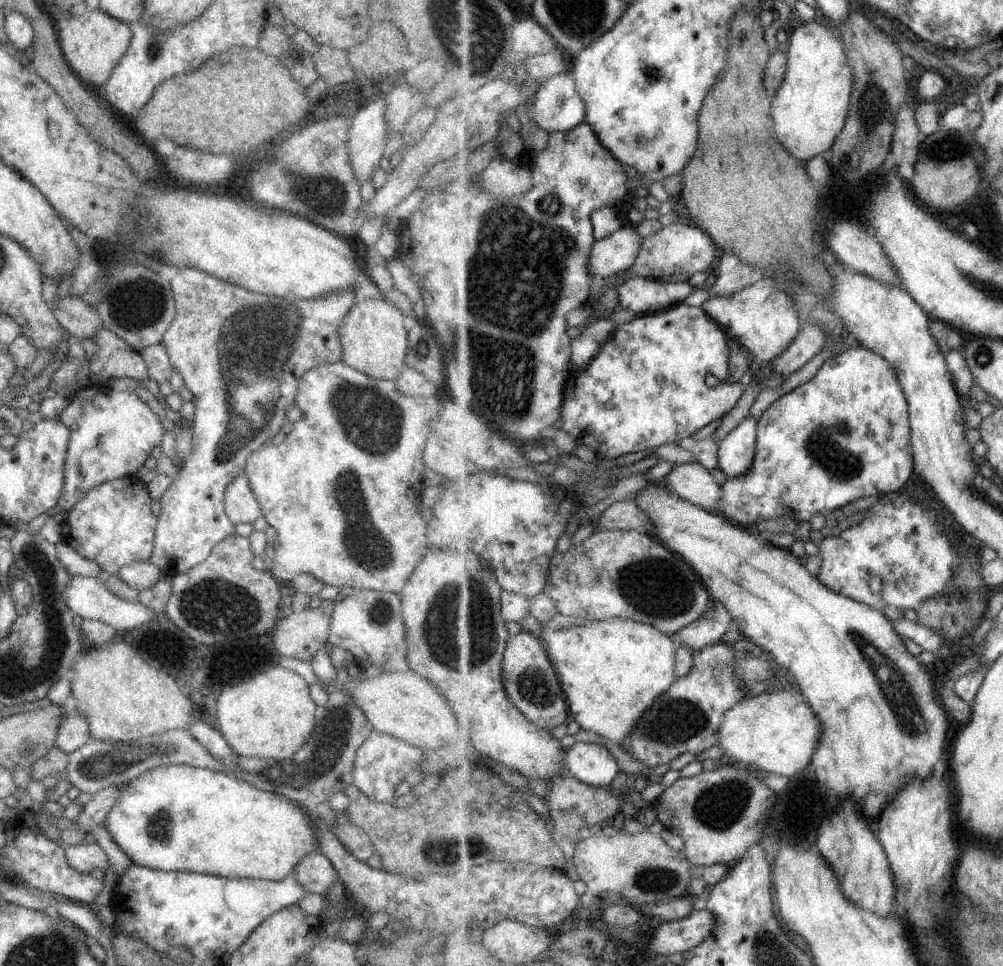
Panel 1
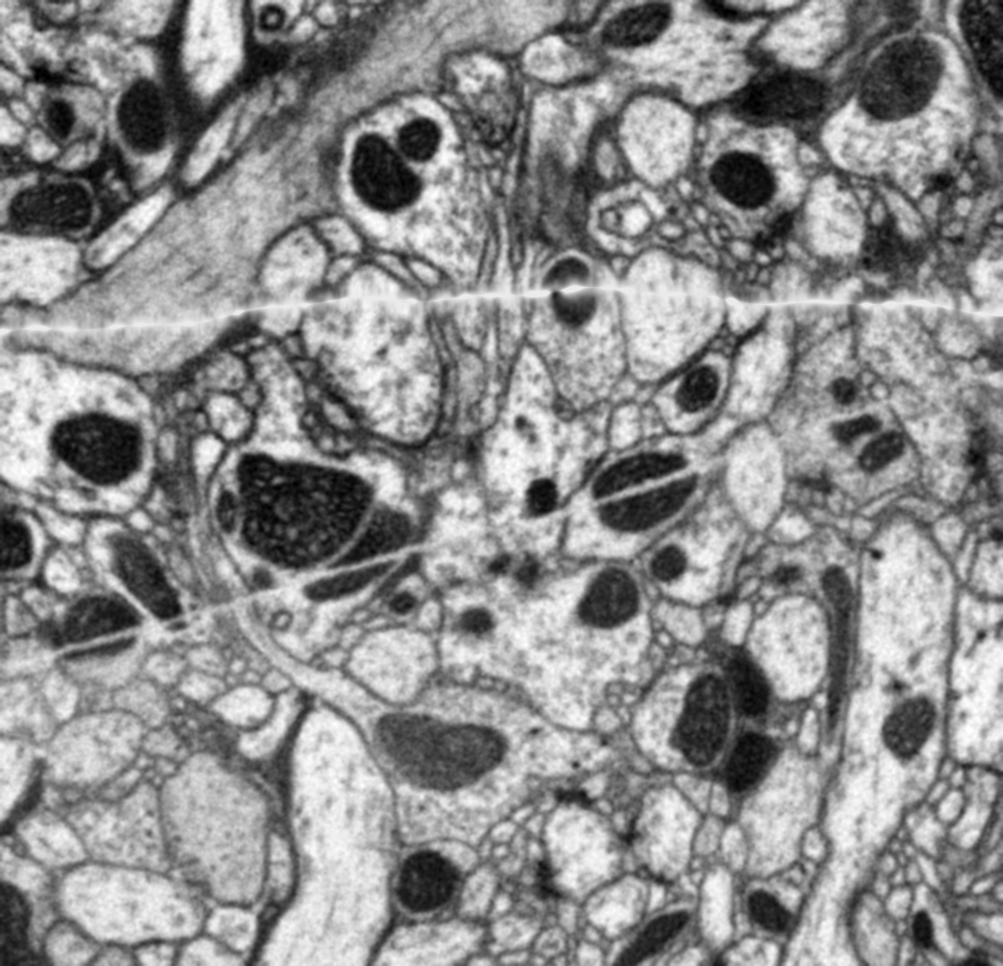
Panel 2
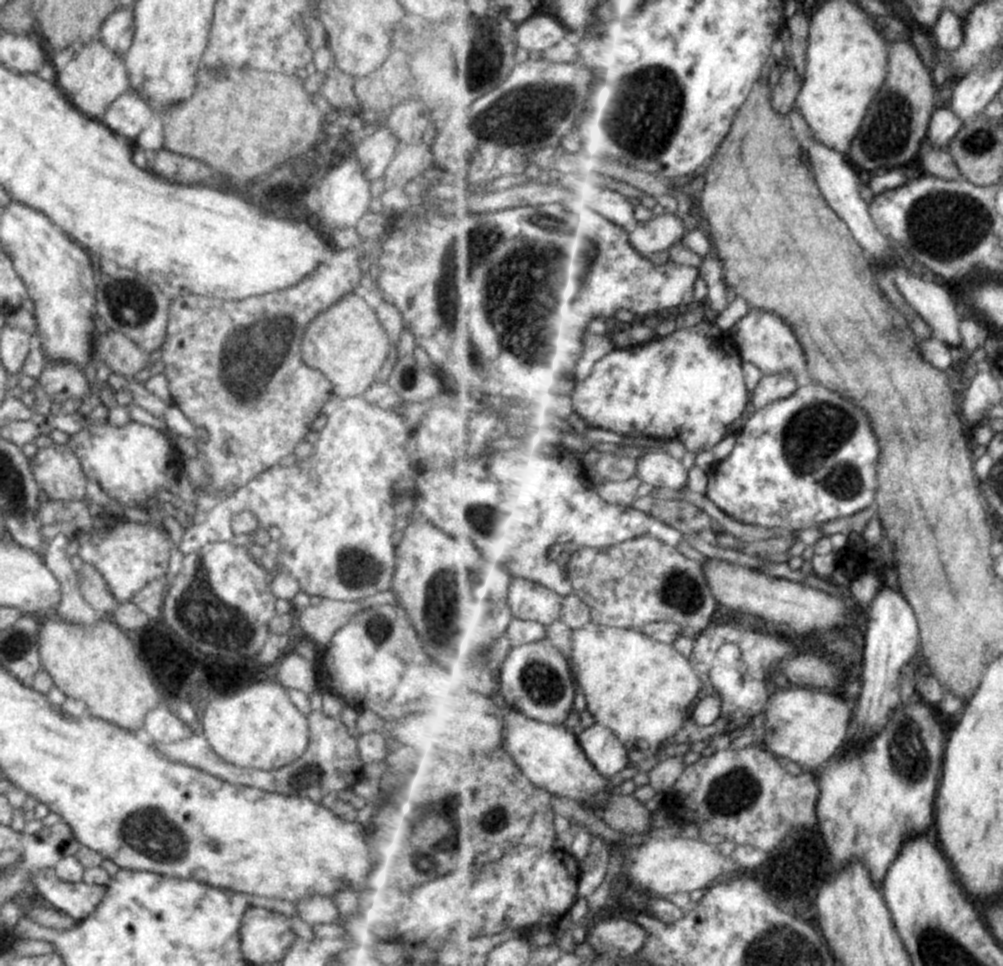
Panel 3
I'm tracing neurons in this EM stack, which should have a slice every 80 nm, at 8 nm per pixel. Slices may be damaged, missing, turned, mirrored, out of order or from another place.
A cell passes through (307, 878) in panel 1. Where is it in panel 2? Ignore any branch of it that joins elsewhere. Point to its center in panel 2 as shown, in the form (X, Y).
(949, 532)

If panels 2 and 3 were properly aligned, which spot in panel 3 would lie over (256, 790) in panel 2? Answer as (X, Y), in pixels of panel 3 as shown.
(263, 167)

